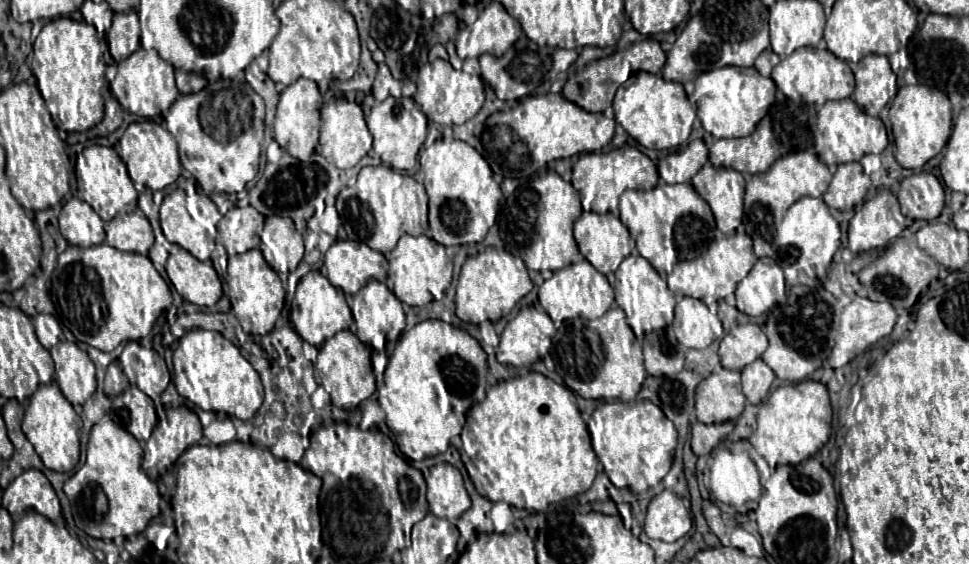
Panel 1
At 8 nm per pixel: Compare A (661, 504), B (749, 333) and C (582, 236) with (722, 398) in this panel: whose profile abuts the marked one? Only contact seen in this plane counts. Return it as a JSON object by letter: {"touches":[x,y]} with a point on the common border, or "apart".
{"A":"apart","B":{"touches":[731,369]},"C":"apart"}

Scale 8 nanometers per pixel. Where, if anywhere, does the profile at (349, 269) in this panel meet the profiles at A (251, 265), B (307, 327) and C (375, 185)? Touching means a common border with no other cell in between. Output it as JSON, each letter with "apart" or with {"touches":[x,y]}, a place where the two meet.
{"A":"apart","B":{"touches":[334,285]},"C":{"touches":[369,246]}}

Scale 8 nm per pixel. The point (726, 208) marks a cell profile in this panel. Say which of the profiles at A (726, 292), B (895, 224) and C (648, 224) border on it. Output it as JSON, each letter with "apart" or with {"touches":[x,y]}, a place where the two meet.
{"A":{"touches":[732,233]},"B":"apart","C":{"touches":[707,203]}}

